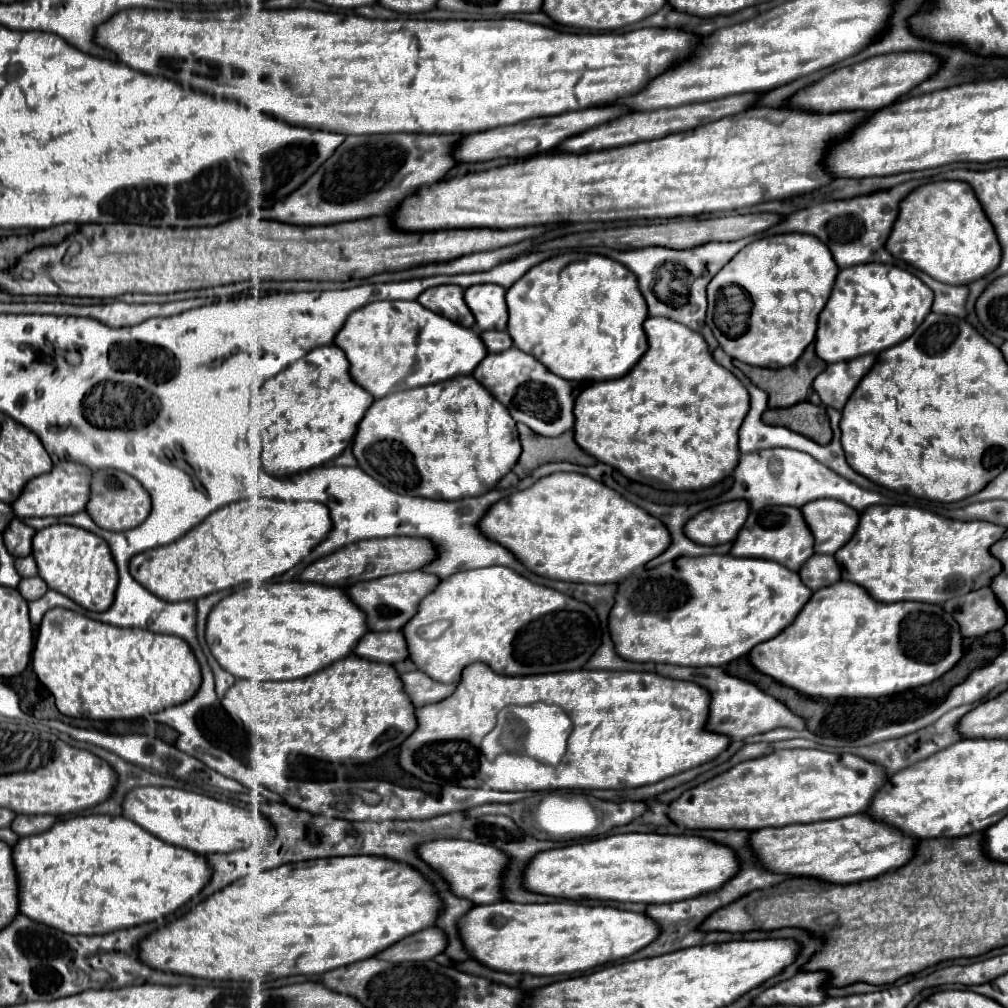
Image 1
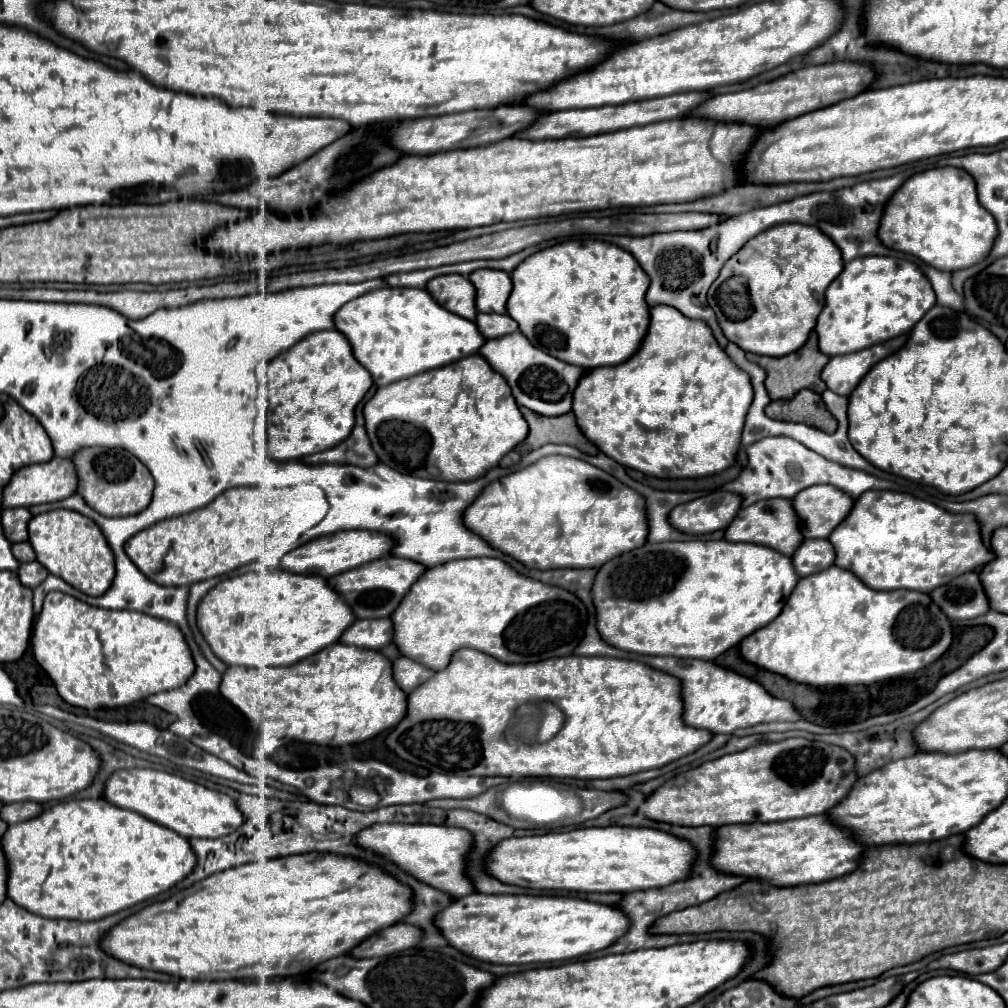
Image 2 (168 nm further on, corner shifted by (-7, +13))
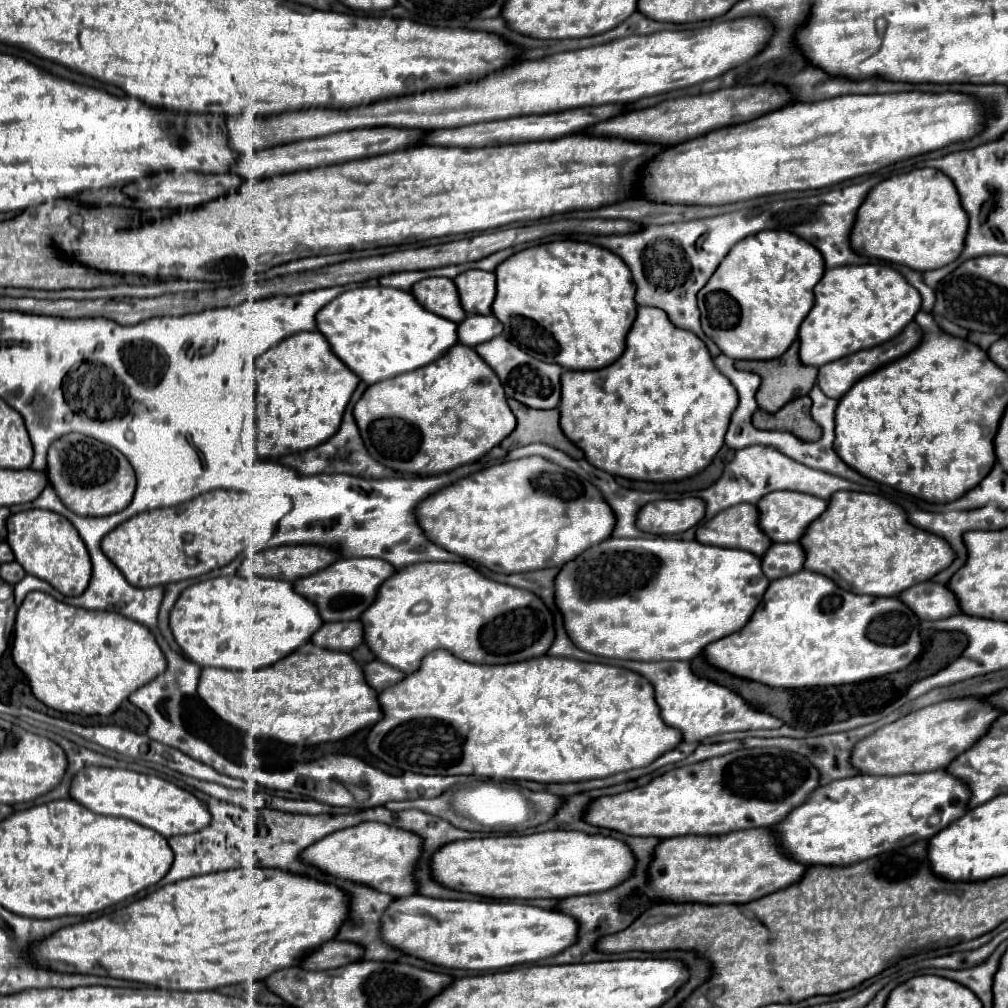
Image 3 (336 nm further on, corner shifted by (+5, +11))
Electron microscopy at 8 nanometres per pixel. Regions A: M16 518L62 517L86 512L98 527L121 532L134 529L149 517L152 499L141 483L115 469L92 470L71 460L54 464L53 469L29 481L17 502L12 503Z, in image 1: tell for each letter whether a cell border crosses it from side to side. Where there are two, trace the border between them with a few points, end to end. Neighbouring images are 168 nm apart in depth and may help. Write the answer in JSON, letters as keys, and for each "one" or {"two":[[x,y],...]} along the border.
{"A":{"two":[[94,470],[90,483],[90,496],[85,508],[86,511]]}}

